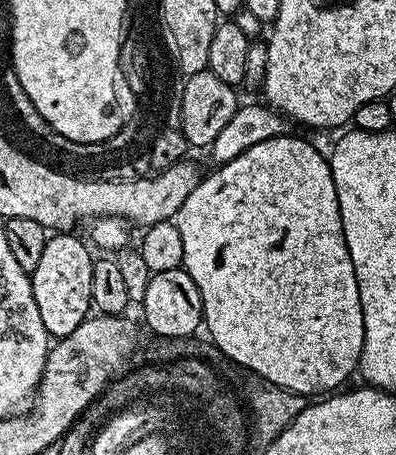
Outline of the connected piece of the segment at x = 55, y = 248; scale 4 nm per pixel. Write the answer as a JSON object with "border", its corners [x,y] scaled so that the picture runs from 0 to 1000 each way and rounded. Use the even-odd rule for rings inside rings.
{"border":[[[187,514],[129,516],[111,541],[101,578],[76,609],[76,626],[91,655],[91,681],[101,681],[111,725],[131,743],[177,734],[232,686],[232,593],[240,565],[227,563],[230,547],[220,530],[210,527],[194,527]]]}

